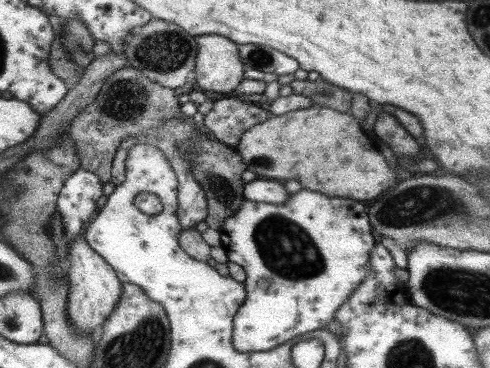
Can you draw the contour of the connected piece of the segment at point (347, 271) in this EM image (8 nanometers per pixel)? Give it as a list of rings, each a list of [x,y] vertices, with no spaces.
[[[301,189],[297,193],[290,194],[288,200],[283,205],[271,205],[267,203],[255,203],[254,201],[243,200],[242,206],[227,219],[217,229],[219,233],[219,247],[223,249],[227,262],[239,265],[239,268],[245,272],[245,301],[241,302],[238,310],[233,316],[233,332],[231,335],[232,346],[240,352],[256,352],[273,349],[290,339],[295,340],[302,334],[310,334],[315,330],[322,329],[333,320],[337,309],[345,303],[345,300],[353,294],[361,281],[365,280],[365,276],[369,274],[369,252],[373,249],[377,237],[369,231],[369,223],[367,223],[367,211],[361,203],[353,201],[353,199],[341,199],[341,197],[325,197],[321,193],[313,193],[309,189]]]

